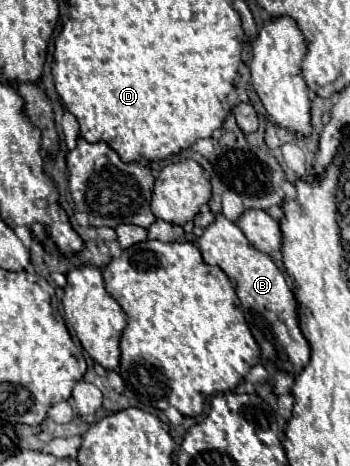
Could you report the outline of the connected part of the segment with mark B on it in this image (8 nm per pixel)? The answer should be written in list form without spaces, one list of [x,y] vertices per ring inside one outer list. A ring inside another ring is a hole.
[[[221,212],[215,214],[215,220],[203,230],[197,244],[201,248],[203,260],[211,266],[219,266],[229,276],[239,296],[251,334],[261,346],[263,364],[275,378],[275,394],[289,394],[295,378],[307,366],[311,350],[299,328],[299,302],[295,300],[293,290],[287,286],[283,272],[267,254],[259,252],[247,242],[237,222],[227,220]]]

